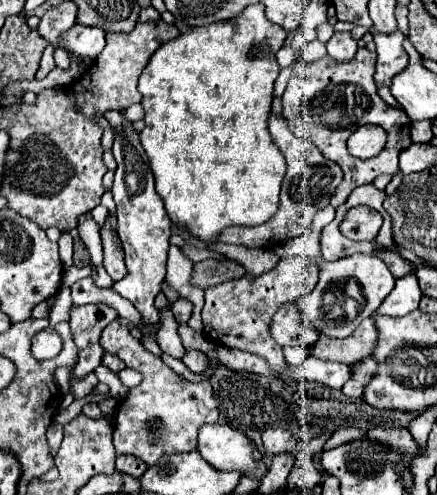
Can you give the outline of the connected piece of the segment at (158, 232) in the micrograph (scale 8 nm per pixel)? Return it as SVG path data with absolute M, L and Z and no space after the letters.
M108 111L104 117L110 121L114 129L114 159L118 163L116 177L112 185L116 213L118 213L118 237L122 241L126 253L126 269L128 275L122 281L112 285L112 291L130 299L136 309L140 309L142 317L148 323L160 321L158 309L154 307L154 297L162 291L162 281L166 277L166 259L168 259L168 239L172 235L172 223L164 211L164 201L156 193L154 177L150 171L150 161L140 143L140 131L134 129L134 123L124 117L122 111Z

